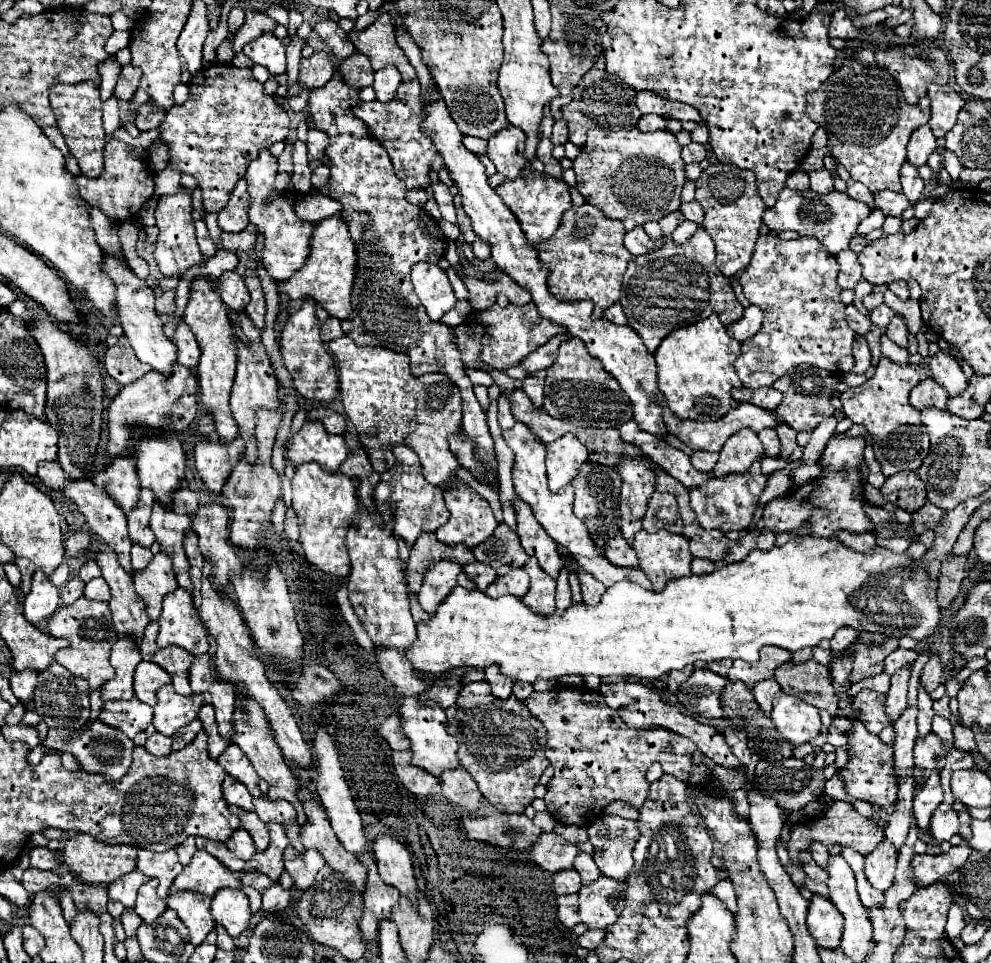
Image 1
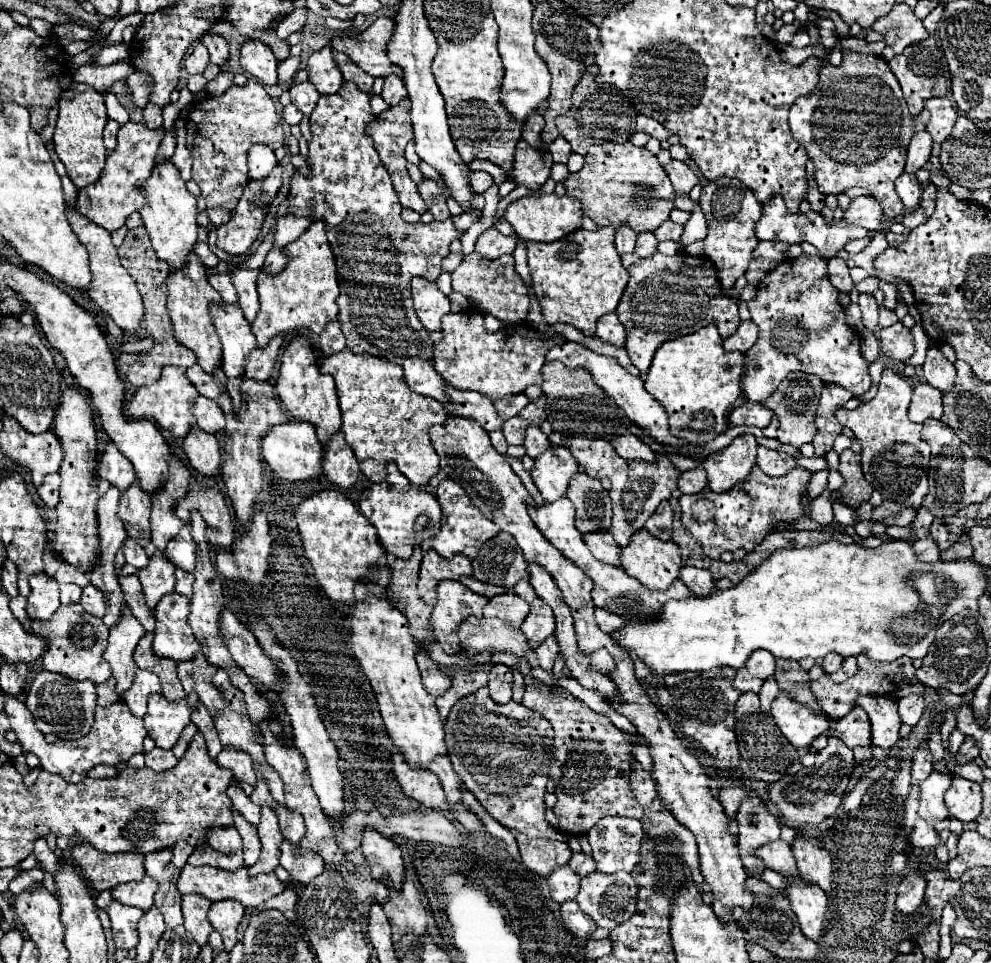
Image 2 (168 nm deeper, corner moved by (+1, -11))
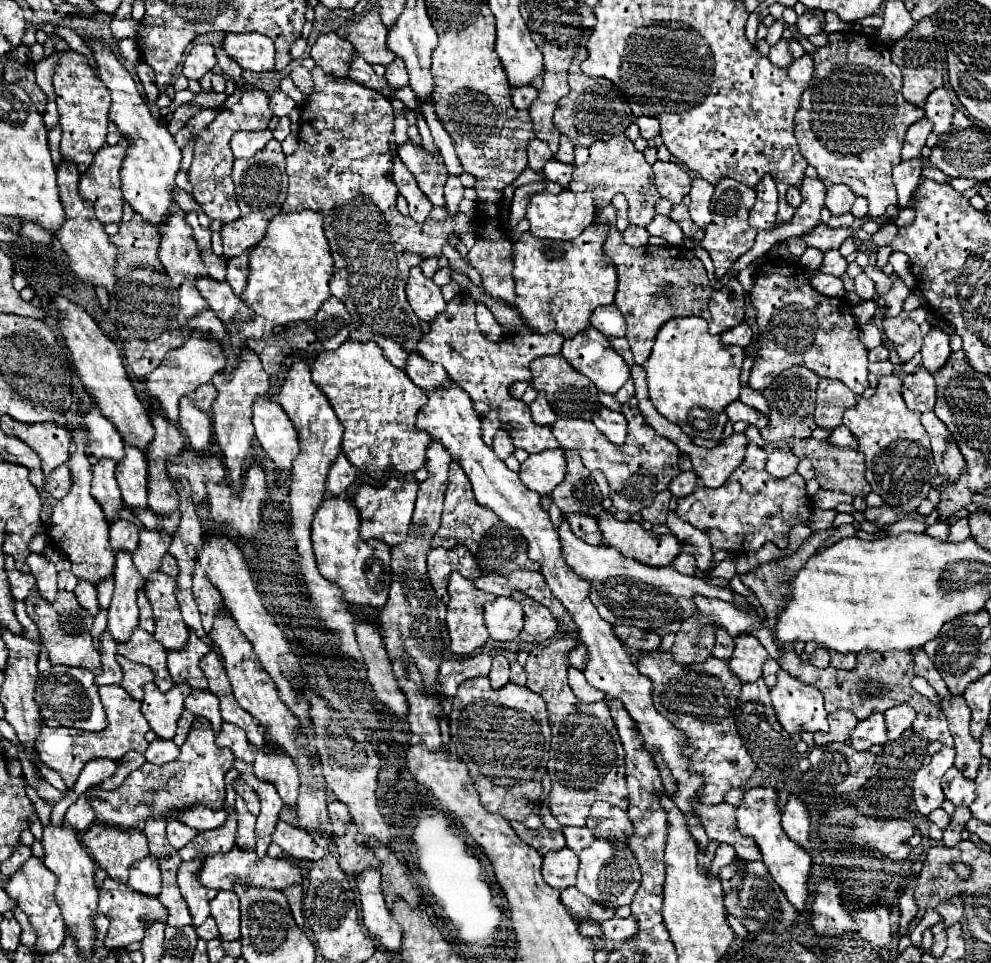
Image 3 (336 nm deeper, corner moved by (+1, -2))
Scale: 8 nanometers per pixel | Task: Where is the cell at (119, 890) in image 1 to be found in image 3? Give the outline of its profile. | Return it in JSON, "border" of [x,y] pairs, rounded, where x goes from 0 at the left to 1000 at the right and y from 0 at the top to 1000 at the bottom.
{"border":[[[149,889],[149,891],[141,893],[141,895],[137,895],[131,901],[129,920],[135,922],[141,928],[159,930],[161,928],[161,920],[163,920],[163,910],[161,910],[161,901],[159,901],[157,893]]]}

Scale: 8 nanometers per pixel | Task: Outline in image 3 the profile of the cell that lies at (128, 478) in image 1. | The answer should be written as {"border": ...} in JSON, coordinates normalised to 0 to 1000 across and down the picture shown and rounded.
{"border":[[[93,424],[85,436],[83,444],[89,449],[89,469],[97,476],[111,476],[115,480],[125,478],[125,461],[115,444],[113,438],[109,438],[99,424]]]}

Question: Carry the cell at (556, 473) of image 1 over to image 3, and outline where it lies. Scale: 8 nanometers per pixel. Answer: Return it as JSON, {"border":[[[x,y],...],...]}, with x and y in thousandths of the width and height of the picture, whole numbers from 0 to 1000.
{"border":[[[547,467],[543,471],[535,471],[525,484],[525,498],[545,515],[555,513],[571,494],[571,478],[569,467]]]}

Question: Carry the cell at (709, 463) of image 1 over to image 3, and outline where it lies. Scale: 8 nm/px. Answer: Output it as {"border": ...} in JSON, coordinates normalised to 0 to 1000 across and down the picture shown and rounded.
{"border":[[[696,488],[696,490],[686,490],[686,492],[676,501],[674,509],[676,509],[680,515],[688,517],[688,515],[698,513],[698,511],[702,509],[702,505],[704,505],[704,496],[702,496],[700,490]]]}

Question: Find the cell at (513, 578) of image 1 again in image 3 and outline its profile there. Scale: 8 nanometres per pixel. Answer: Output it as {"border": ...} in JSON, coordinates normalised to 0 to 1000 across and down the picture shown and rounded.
{"border":[[[515,619],[501,621],[488,629],[488,646],[496,665],[513,667],[519,665],[527,652],[527,631],[525,625]]]}

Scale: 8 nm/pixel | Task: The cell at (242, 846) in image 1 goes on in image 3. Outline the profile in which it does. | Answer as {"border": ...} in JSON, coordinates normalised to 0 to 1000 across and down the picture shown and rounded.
{"border":[[[198,835],[198,837],[182,843],[180,847],[182,847],[182,852],[186,856],[190,856],[192,860],[196,860],[200,864],[222,860],[230,852],[230,843],[226,839],[224,841],[212,841],[208,837],[204,837],[204,835]]]}

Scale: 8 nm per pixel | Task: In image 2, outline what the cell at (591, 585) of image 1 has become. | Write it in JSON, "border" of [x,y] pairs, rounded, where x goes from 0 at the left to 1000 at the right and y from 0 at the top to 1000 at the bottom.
{"border":[[[601,632],[599,639],[601,639],[603,651],[605,651],[609,657],[614,657],[614,659],[620,659],[622,655],[626,655],[626,653],[632,649],[630,641],[626,641],[626,639],[622,639],[622,637],[614,637],[614,634],[609,634],[609,632]]]}

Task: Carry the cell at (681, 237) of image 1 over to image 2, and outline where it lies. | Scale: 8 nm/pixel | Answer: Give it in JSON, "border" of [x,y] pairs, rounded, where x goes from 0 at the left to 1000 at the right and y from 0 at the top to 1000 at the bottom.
{"border":[[[702,211],[702,215],[698,217],[696,221],[696,227],[694,232],[690,234],[690,242],[688,242],[688,254],[696,254],[700,250],[708,250],[712,248],[714,244],[714,236],[712,236],[712,227],[708,223],[708,217],[706,217],[706,211]]]}

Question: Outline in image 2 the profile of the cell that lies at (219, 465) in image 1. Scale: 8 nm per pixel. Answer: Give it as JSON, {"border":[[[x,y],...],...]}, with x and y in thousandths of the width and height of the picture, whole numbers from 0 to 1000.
{"border":[[[194,441],[186,454],[186,470],[192,483],[206,495],[216,495],[216,491],[222,487],[224,475],[220,456],[212,450],[206,450],[198,441]]]}

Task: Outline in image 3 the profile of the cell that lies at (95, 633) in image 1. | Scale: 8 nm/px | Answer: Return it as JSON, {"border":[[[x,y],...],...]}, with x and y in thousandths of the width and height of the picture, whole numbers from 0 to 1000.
{"border":[[[61,613],[57,625],[52,625],[52,627],[46,625],[38,615],[32,615],[26,621],[26,636],[38,648],[38,654],[42,658],[46,673],[48,673],[48,683],[52,690],[79,692],[79,694],[89,694],[97,702],[103,700],[101,679],[95,673],[95,665],[91,660],[95,640],[91,636],[85,636],[85,631],[81,631],[81,627],[73,615]]]}

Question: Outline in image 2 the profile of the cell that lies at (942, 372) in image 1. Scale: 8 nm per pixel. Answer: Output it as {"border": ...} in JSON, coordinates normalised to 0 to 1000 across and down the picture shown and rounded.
{"border":[[[938,360],[934,367],[934,375],[932,375],[932,391],[934,396],[949,404],[951,408],[955,408],[957,404],[961,404],[963,400],[963,391],[965,391],[965,383],[963,379],[951,369],[951,364],[947,360]]]}

